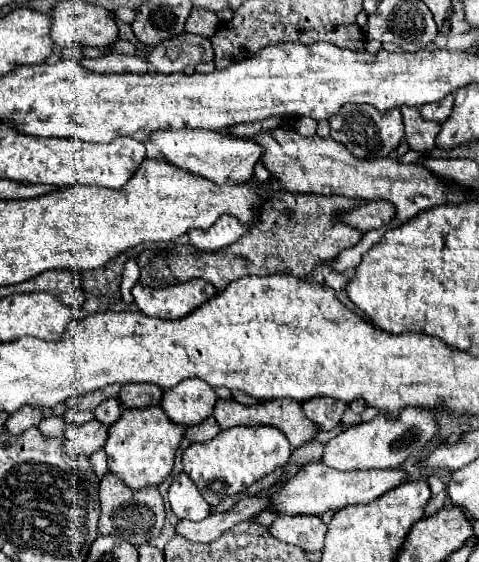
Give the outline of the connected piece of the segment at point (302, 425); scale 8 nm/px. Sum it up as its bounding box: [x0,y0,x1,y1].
[213,398,319,448]

